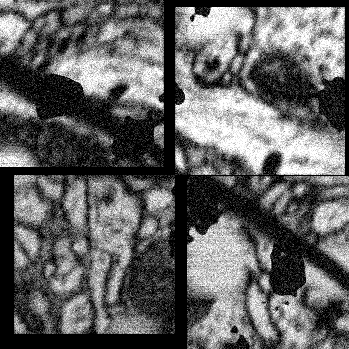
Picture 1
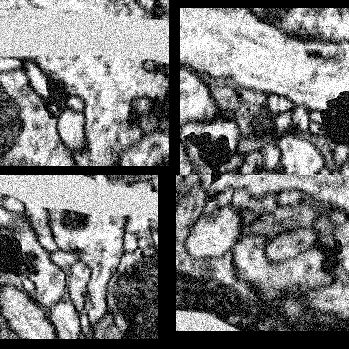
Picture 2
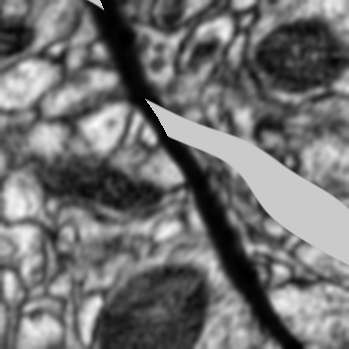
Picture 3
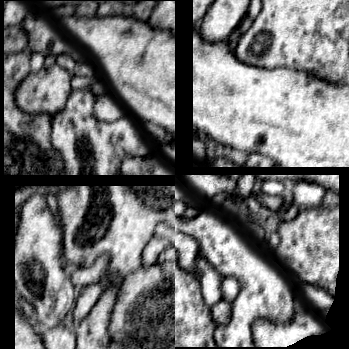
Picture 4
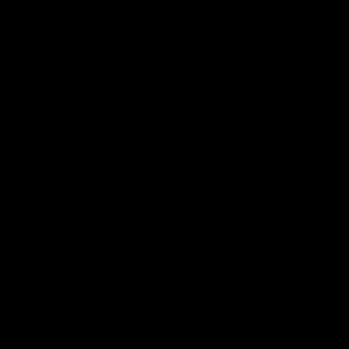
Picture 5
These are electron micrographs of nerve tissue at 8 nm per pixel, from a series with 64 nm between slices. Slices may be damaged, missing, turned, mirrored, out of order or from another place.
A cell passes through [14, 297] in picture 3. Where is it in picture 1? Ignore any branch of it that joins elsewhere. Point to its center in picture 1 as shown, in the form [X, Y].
[29, 238]

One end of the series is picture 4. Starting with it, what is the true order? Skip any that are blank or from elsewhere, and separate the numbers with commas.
4, 2, 1, 3

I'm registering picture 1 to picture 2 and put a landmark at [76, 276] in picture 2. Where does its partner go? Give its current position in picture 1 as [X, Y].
[96, 263]

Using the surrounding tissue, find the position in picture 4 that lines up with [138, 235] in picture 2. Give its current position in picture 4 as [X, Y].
[156, 244]

